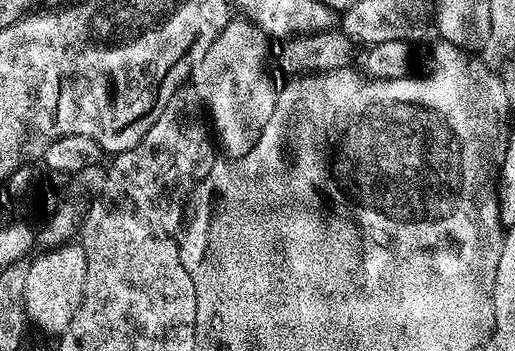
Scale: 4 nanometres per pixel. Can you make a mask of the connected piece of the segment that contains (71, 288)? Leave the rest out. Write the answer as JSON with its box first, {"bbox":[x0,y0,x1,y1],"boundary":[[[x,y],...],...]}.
{"bbox":[25,242,86,334],"boundary":[[[79,242],[61,244],[31,257],[30,275],[27,277],[25,306],[27,315],[34,321],[40,320],[53,332],[59,334],[70,326],[74,314],[84,297],[86,286],[86,254]]]}

